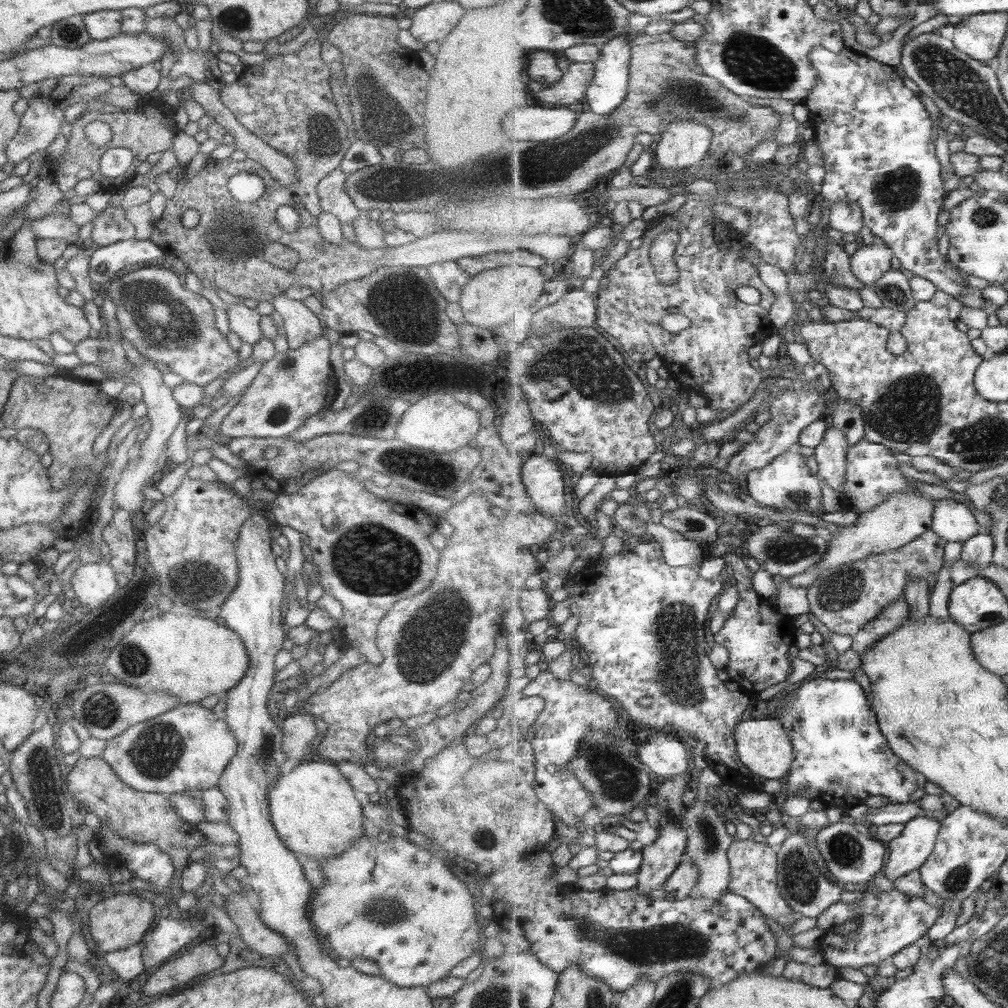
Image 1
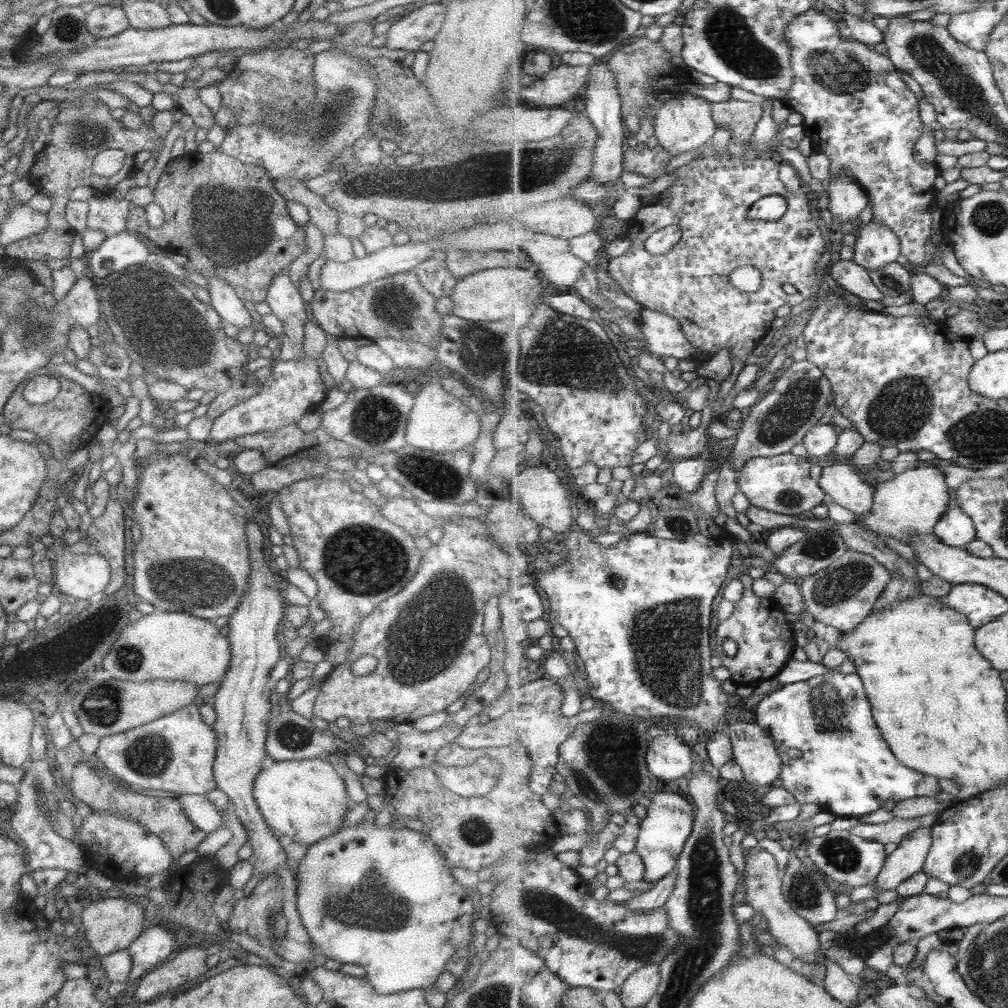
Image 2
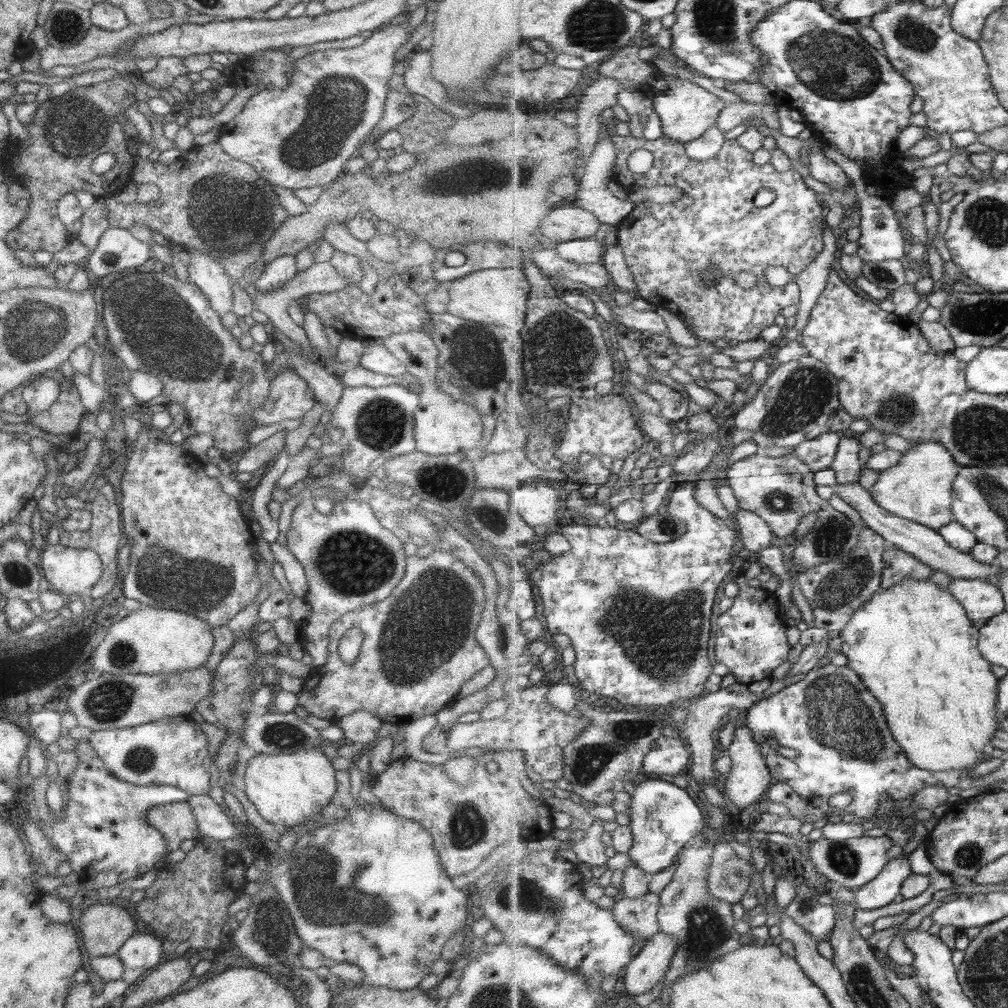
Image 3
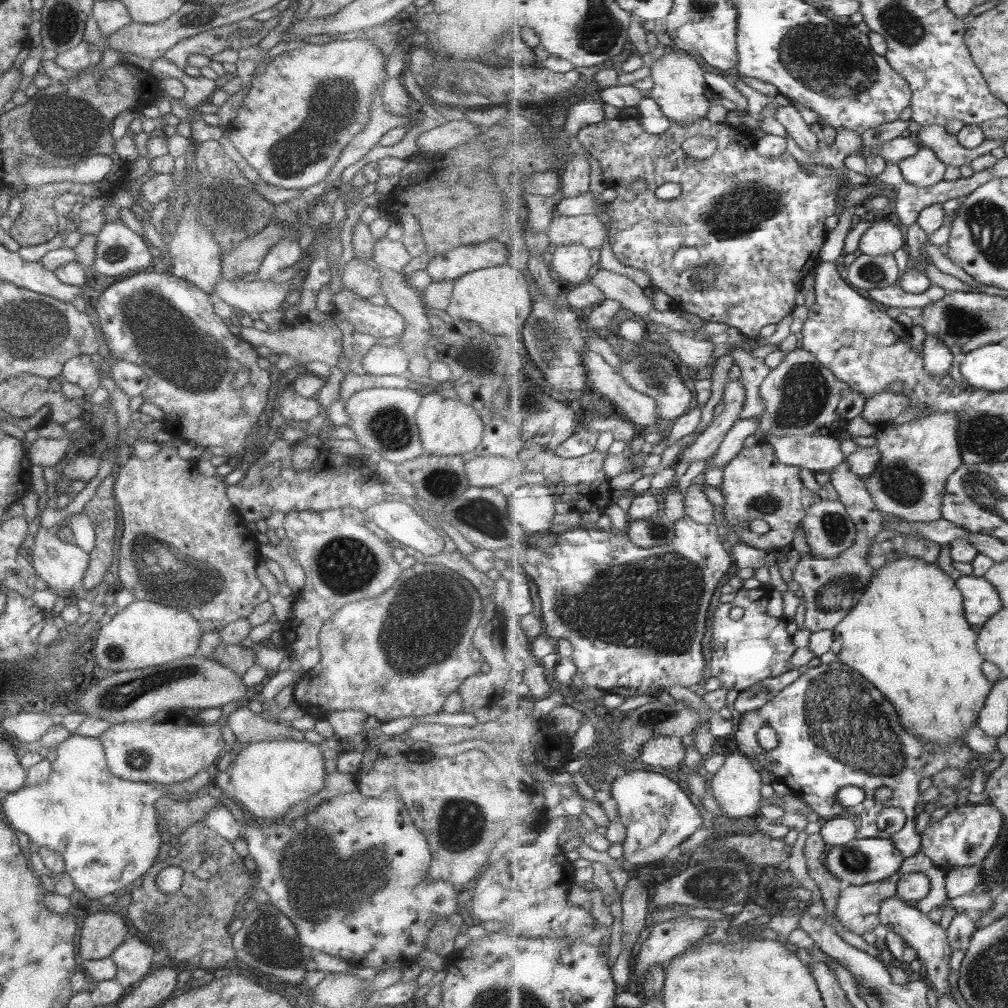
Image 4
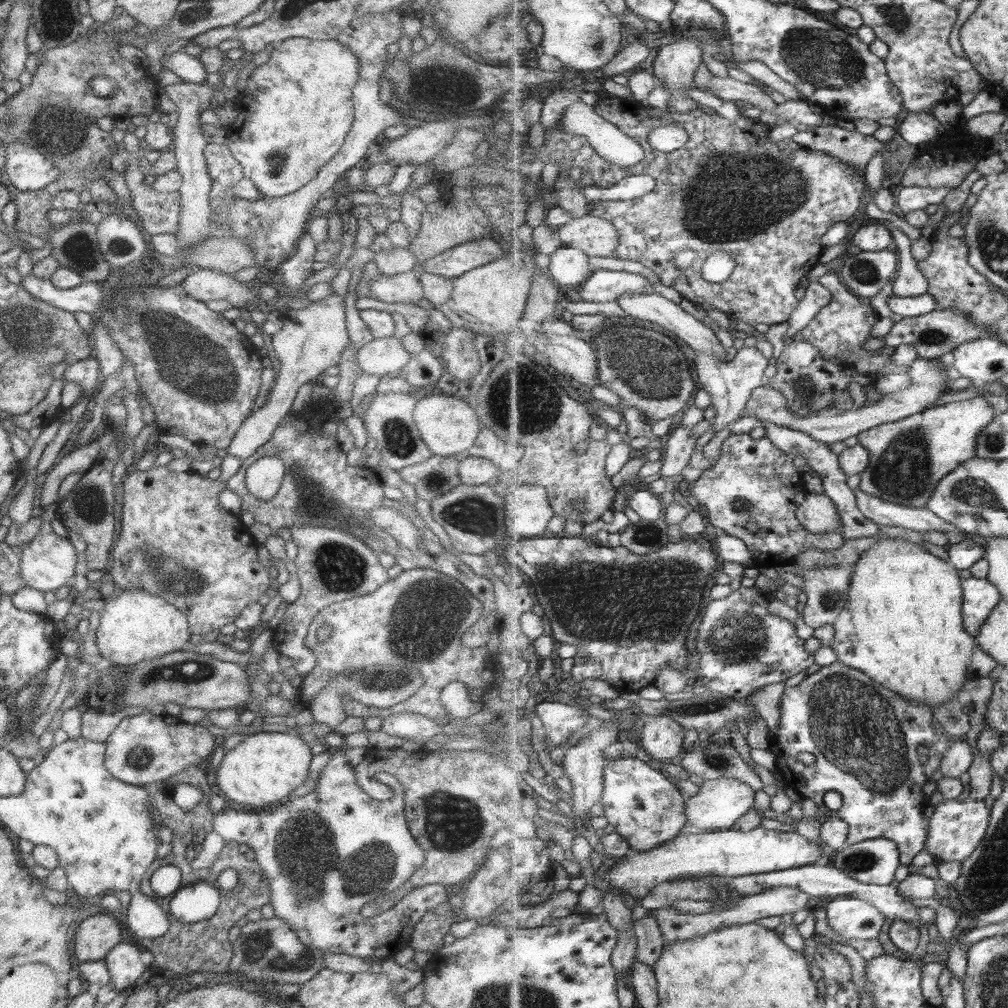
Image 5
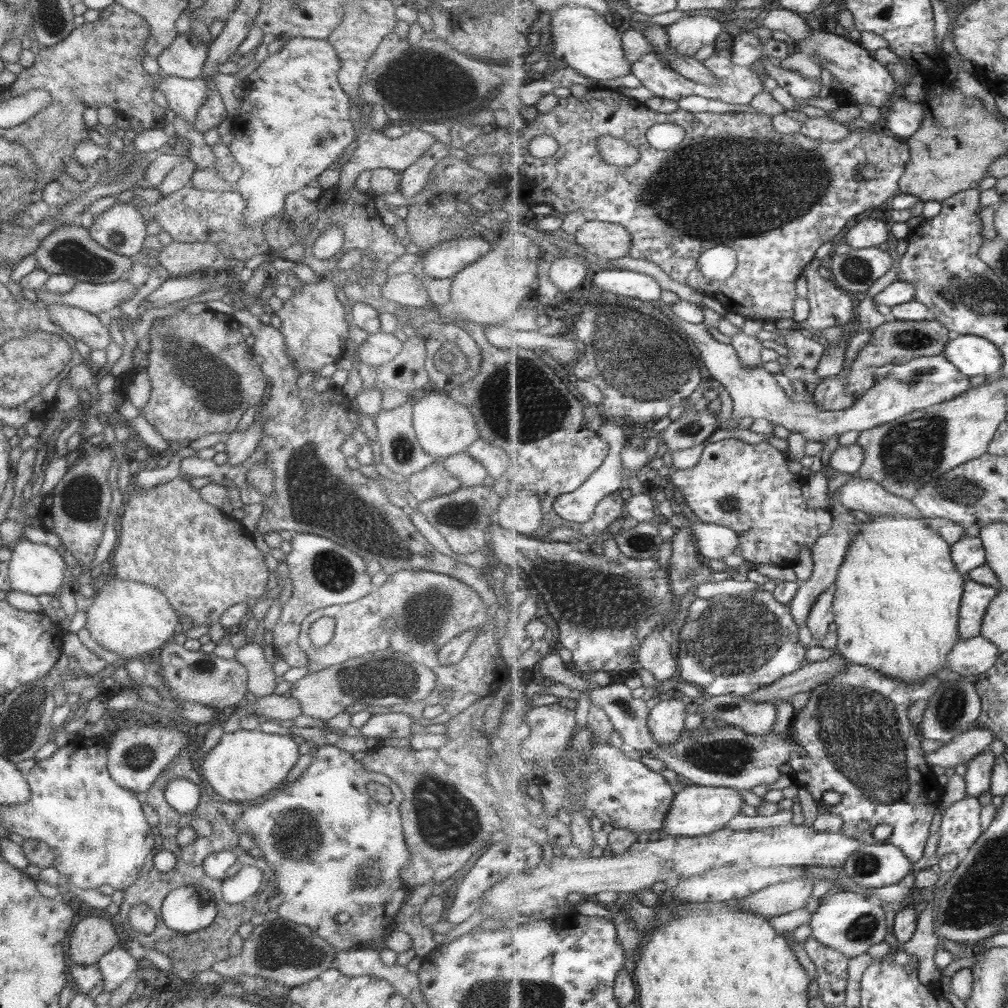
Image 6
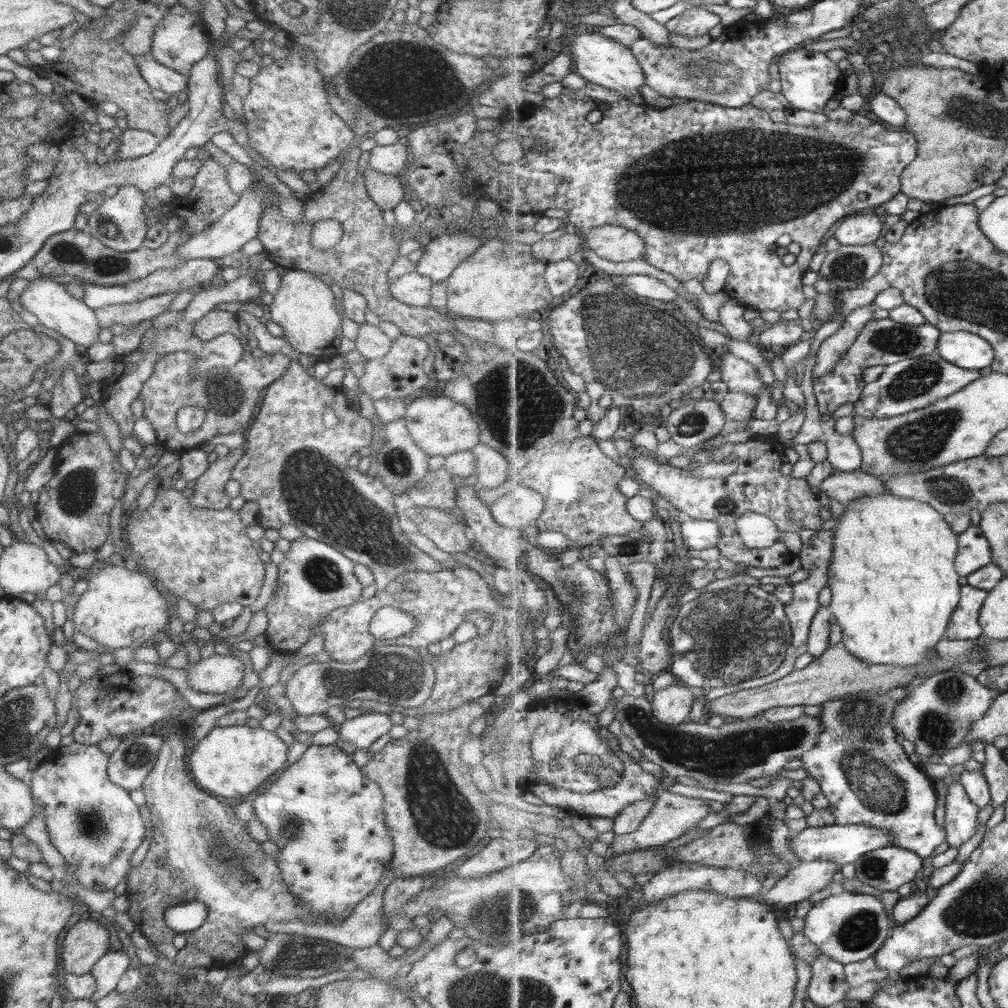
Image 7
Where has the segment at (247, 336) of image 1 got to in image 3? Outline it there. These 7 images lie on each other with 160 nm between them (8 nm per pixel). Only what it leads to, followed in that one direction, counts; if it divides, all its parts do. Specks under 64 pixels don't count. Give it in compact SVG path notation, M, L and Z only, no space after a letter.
M184 250L190 256L186 270L191 284L203 293L211 310L219 317L231 312L232 284L223 267L200 250Z

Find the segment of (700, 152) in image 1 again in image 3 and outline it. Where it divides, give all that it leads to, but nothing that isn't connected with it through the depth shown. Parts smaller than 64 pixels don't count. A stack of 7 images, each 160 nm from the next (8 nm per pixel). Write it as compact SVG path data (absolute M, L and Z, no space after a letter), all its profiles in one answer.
M666 78L668 81L667 91L656 94L653 109L660 116L663 125L664 136L673 140L685 142L685 144L698 140L710 128L721 119L722 112L728 107L725 100L714 96L711 92L703 90L689 80L680 78Z

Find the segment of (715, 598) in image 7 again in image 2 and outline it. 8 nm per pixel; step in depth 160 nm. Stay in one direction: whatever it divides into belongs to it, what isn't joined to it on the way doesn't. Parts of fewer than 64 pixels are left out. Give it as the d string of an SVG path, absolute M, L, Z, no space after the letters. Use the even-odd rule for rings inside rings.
M743 580L747 590L745 590L745 596L736 602L734 605L734 611L731 616L724 621L721 621L716 626L716 644L715 654L721 656L724 666L731 672L730 680L736 685L756 685L764 680L771 680L780 673L780 670L785 666L791 656L793 656L793 650L795 650L795 631L792 629L791 622L785 618L785 611L779 606L779 603L774 597L761 598L753 592L751 582ZM727 638L733 639L737 645L737 653L733 656L727 656L723 652L723 642Z

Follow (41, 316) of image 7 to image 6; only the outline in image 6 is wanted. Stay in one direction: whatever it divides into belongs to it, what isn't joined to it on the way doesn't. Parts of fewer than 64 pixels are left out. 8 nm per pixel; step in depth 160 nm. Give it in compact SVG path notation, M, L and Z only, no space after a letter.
M43 304L43 306L57 327L75 340L84 342L90 350L105 351L106 346L109 346L111 339L109 331L107 327L101 325L95 315L64 304Z

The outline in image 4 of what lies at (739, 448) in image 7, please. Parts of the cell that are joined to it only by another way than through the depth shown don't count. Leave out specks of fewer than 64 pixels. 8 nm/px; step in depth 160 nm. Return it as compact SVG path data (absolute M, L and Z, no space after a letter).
M759 441L751 448L743 448L741 454L724 467L721 492L725 496L723 513L731 529L745 526L751 520L764 520L770 529L765 534L737 531L741 540L748 545L766 550L770 554L784 546L792 546L795 533L801 528L807 510L823 501L818 493L811 492L801 476L797 466L789 466L778 458L770 443Z

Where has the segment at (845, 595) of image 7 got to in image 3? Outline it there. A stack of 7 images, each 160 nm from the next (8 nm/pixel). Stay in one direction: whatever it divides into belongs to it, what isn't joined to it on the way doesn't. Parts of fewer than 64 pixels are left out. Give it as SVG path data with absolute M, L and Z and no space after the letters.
M903 579L891 588L882 589L881 593L873 595L871 600L855 611L854 617L843 630L829 632L828 643L832 653L841 653L848 659L848 667L856 670L863 682L874 695L883 702L883 710L887 714L887 722L891 726L891 732L895 732L895 740L904 749L904 753L915 766L923 770L933 772L945 772L947 770L961 770L974 766L986 758L993 746L992 738L1000 729L1001 722L997 717L997 701L999 696L1000 678L993 672L992 662L989 662L979 650L980 628L967 616L965 607L953 596L948 587L939 587L929 579Z

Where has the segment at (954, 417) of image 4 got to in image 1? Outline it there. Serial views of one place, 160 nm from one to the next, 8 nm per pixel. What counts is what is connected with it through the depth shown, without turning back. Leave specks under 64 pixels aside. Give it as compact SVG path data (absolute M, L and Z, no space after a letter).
M917 490L911 493L897 493L895 497L887 499L887 503L875 507L869 513L859 514L853 526L843 527L840 531L830 535L830 543L825 553L823 562L819 566L797 574L788 579L793 588L810 588L821 573L829 569L837 569L855 561L863 561L873 554L883 554L890 551L901 550L902 546L908 545L928 530L932 529L935 501L924 498Z

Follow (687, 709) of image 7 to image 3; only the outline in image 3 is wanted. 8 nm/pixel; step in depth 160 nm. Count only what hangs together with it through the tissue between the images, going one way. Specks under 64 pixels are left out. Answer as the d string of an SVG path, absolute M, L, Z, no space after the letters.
M661 735L652 746L651 752L644 758L644 770L663 776L663 774L679 774L689 766L691 754L687 743L681 740L681 736L667 737Z

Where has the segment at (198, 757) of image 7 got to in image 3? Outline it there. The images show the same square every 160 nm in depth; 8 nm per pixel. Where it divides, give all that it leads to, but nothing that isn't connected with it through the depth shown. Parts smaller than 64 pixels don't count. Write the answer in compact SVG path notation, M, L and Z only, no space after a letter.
M321 749L295 750L291 754L255 754L246 760L243 792L259 816L275 828L297 826L314 818L335 795L332 761Z

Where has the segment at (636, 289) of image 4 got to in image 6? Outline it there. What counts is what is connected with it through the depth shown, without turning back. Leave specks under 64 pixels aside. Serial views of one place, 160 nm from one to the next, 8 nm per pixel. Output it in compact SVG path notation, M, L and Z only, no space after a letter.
M663 300L651 302L657 306L661 312L664 312L666 316L672 320L676 329L686 339L695 345L695 348L699 351L699 356L702 358L704 365L709 370L713 379L721 382L724 388L729 392L733 400L733 411L731 419L726 423L728 429L735 428L735 424L738 420L745 417L751 417L751 419L759 420L759 418L765 419L769 423L781 424L781 426L787 428L793 433L800 433L807 438L807 441L824 443L833 436L849 433L849 431L867 431L883 424L891 423L899 418L905 417L908 414L913 413L921 409L926 409L931 406L938 405L939 403L947 402L962 396L966 392L969 392L973 388L969 377L961 372L955 363L952 363L944 354L935 356L922 356L913 357L907 362L897 363L897 365L891 369L888 376L883 380L877 380L876 385L870 388L865 396L862 396L855 405L845 410L830 411L822 409L814 400L807 401L802 399L789 398L785 394L785 390L777 384L777 378L771 372L761 367L744 366L740 361L738 352L734 346L730 343L724 344L715 340L711 335L711 332L707 330L707 326L704 323L691 323L683 321L679 318L675 312L673 312L672 304L665 304Z

